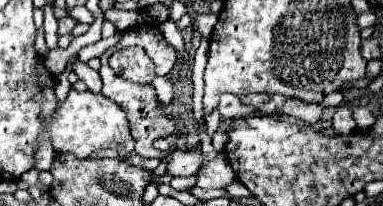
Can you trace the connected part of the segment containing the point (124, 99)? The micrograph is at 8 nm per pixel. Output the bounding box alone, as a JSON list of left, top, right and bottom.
[100,52,182,157]

